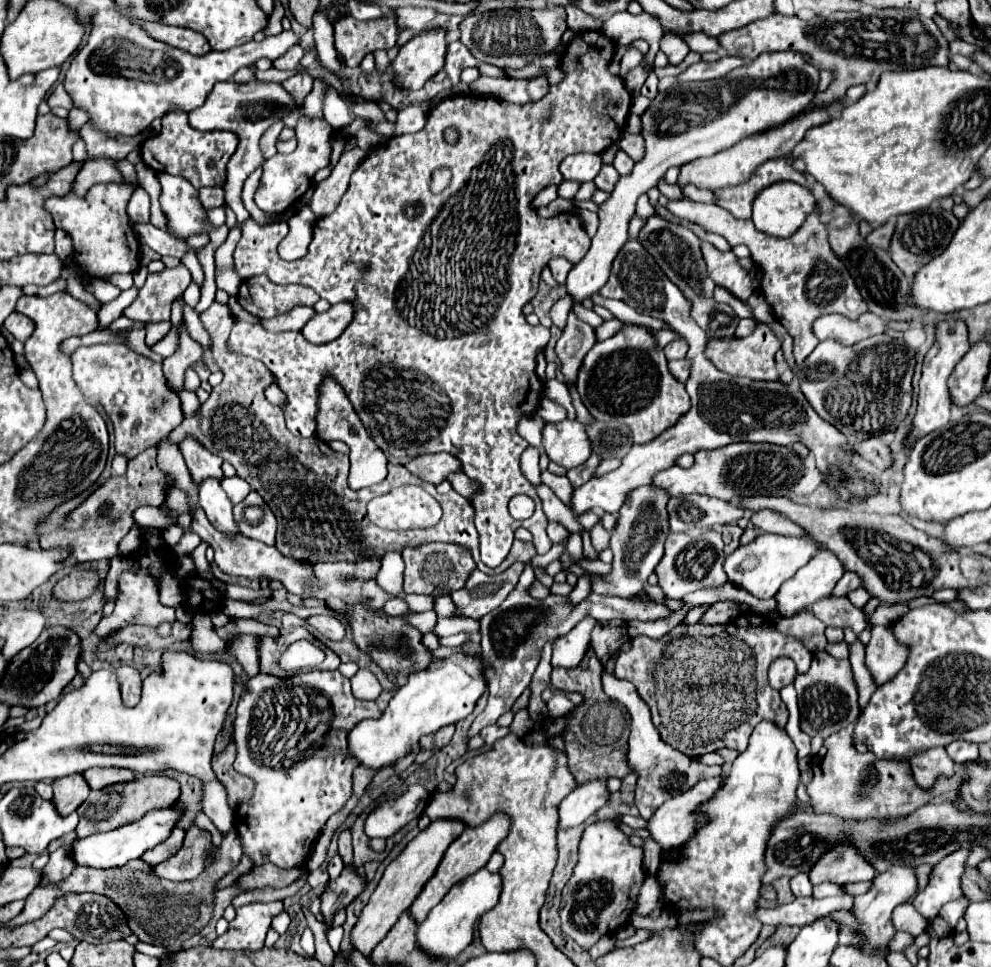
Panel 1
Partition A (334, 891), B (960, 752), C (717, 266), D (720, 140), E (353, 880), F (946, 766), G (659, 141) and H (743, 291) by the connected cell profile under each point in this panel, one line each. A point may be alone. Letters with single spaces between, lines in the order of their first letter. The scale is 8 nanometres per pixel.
A E
B
C H
D G
F

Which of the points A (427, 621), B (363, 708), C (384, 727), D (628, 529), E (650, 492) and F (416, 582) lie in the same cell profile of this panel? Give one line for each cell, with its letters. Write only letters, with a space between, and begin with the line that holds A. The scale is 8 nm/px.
A
B
C
D E
F

